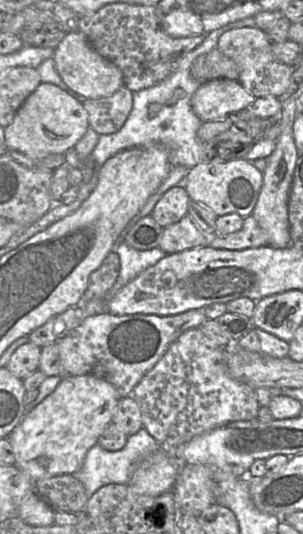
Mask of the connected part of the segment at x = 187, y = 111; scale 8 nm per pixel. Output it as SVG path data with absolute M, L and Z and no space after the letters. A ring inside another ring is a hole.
M245 18L231 22L221 28L208 33L201 45L193 51L187 53L178 64L175 71L160 83L133 92L132 110L120 130L113 134L100 135L98 142L86 164L81 170L83 181L87 184L105 161L108 161L116 153L133 148L149 146L153 144L164 146L169 152L169 159L172 165L182 165L191 169L200 163L206 163L206 144L197 137L197 131L203 123L193 112L191 98L194 92L201 85L190 73L190 68L194 60L203 54L208 53L217 47L218 39L225 33L233 29L256 27L253 18ZM151 104L161 104L162 108L154 117L149 116Z

